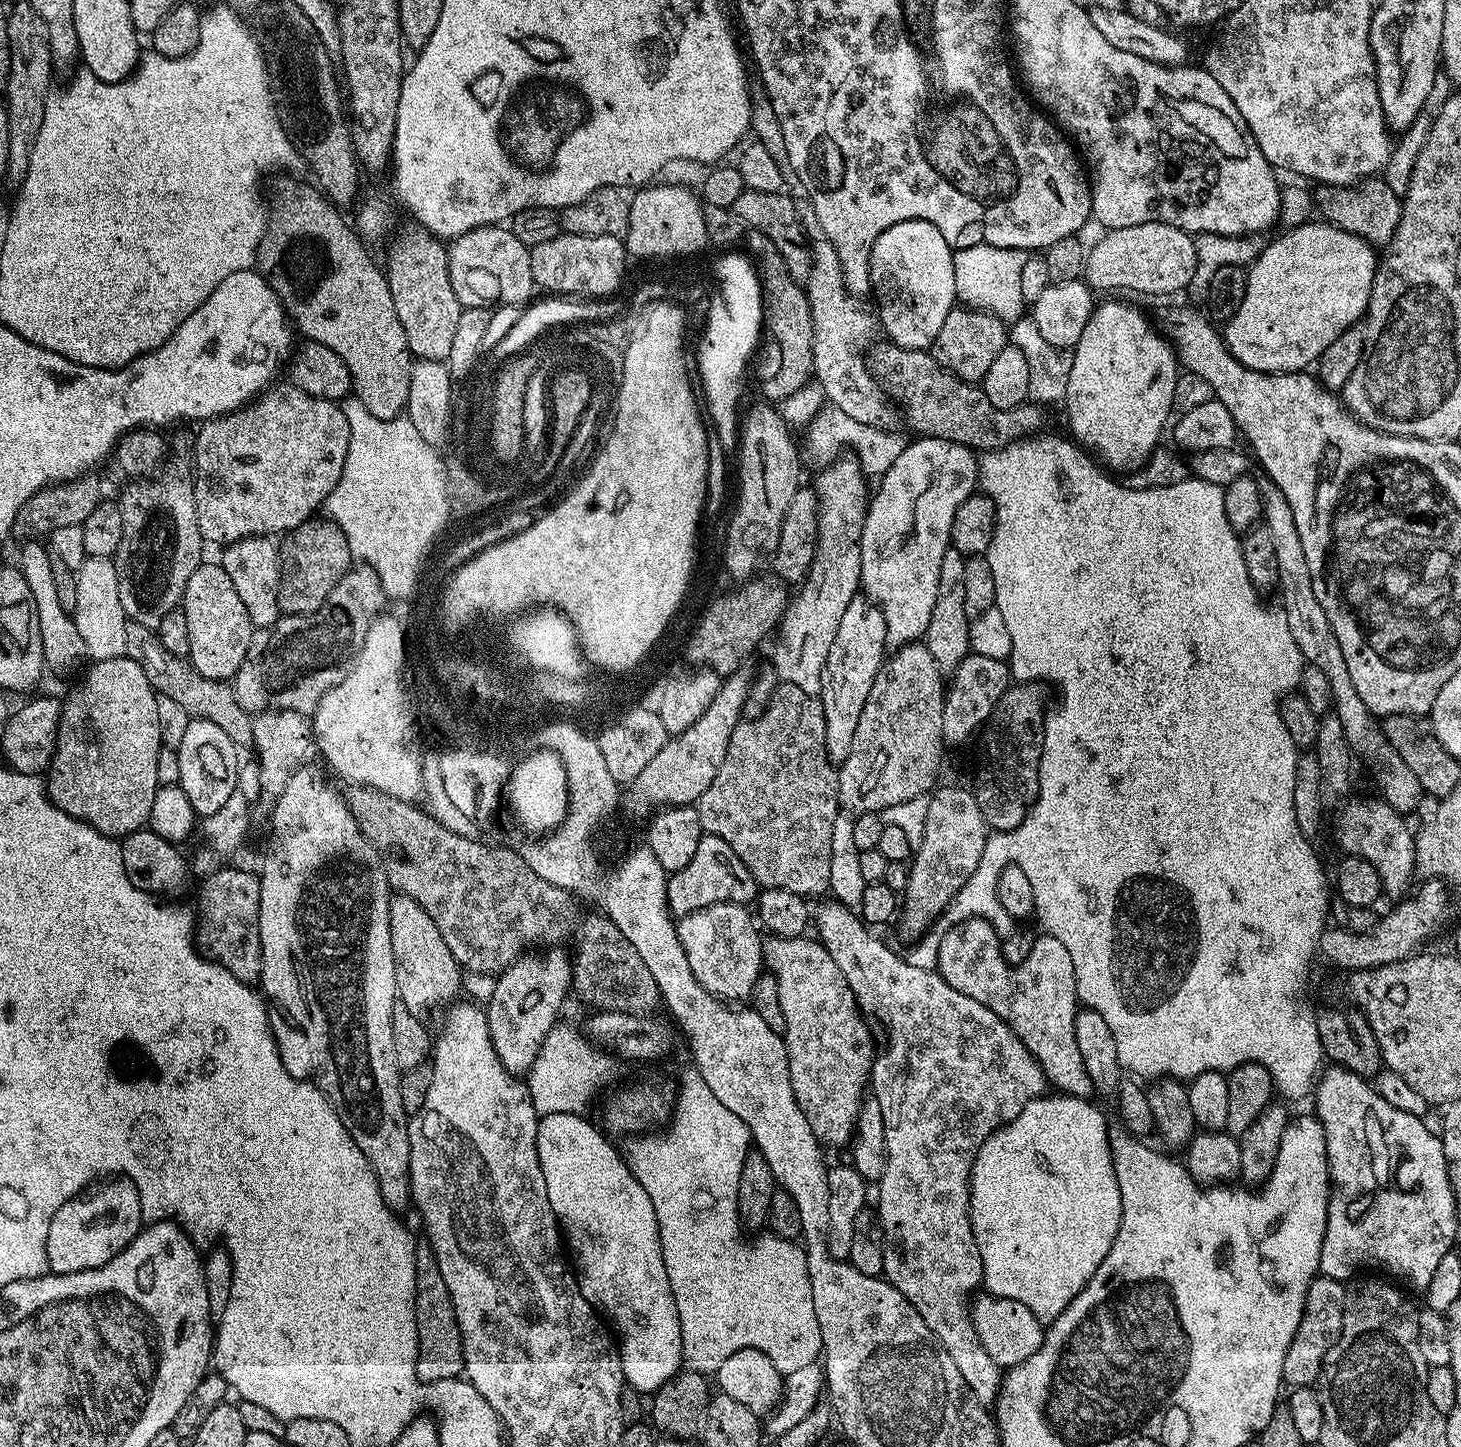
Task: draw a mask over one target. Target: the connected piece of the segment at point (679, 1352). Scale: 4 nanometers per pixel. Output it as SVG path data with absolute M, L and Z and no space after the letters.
M571 1112L546 1114L538 1119L536 1145L542 1178L546 1178L546 1198L550 1198L556 1223L566 1241L580 1293L605 1317L612 1316L611 1327L618 1333L622 1374L627 1387L636 1388L642 1394L655 1394L671 1376L681 1371L684 1351L678 1310L662 1258L661 1230L654 1214L654 1202L650 1202L650 1194L642 1190L638 1178L628 1169L621 1149L616 1149L617 1145L595 1123L592 1125L584 1118Z

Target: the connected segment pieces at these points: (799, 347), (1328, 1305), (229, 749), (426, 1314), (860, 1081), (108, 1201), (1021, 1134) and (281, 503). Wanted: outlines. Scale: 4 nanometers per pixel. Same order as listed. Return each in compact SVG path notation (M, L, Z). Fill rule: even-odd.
M761 239L760 260L758 271L764 297L764 310L772 310L772 320L790 320L792 324L788 330L778 330L780 326L774 324L768 328L776 328L774 334L780 332L780 338L774 345L775 351L780 351L780 361L776 364L776 373L764 384L765 401L782 402L790 398L798 390L802 390L813 379L812 359L814 358L814 332L811 320L811 308L805 289L794 278L790 278L790 270L778 250L774 241ZM776 400L776 401L772 401Z
M1317 1275L1313 1280L1306 1294L1304 1317L1294 1334L1294 1342L1290 1342L1290 1350L1286 1350L1286 1362L1282 1362L1282 1381L1289 1389L1311 1388L1319 1381L1326 1354L1342 1334L1345 1291L1341 1281L1329 1276Z
M192 718L175 751L178 754L178 767L182 770L178 786L186 794L192 811L200 818L212 818L223 813L223 808L231 802L236 792L236 775L240 772L240 760L236 757L238 745L220 727L214 726L214 722Z
M427 1238L417 1239L414 1274L416 1275L414 1278L414 1290L416 1291L414 1318L418 1326L418 1350L420 1351L420 1355L416 1358L416 1373L421 1384L436 1384L439 1380L455 1380L464 1370L462 1338L454 1314L454 1302L450 1298L450 1289L447 1288L446 1281L442 1278L442 1269L434 1258L434 1246Z
M807 935L794 938L772 936L765 939L762 944L762 960L767 971L772 972L778 982L782 1018L786 1018L786 1030L782 1035L788 1055L788 1073L794 1098L802 1114L806 1114L806 1122L810 1122L810 1130L814 1130L817 1140L825 1145L847 1145L853 1139L856 1122L860 1119L860 1103L864 1100L870 1084L874 1063L872 1038L862 1020L864 1018L856 1003L856 995L850 990L846 978L842 978L842 970L838 970L819 939L808 939Z
M127 1178L117 1181L117 1184L108 1184L97 1192L77 1196L54 1214L44 1249L49 1269L55 1275L109 1264L140 1233L142 1210L138 1190Z
M1054 1094L1056 1096L1044 1096L1031 1100L1010 1123L991 1136L991 1138L981 1146L976 1161L972 1167L972 1229L974 1238L978 1242L978 1250L982 1254L982 1264L984 1266L983 1287L993 1296L1010 1298L1014 1302L1022 1302L1032 1313L1042 1322L1051 1322L1058 1318L1074 1302L1076 1295L1094 1278L1094 1270L1102 1266L1102 1258L1110 1254L1110 1246L1114 1246L1114 1238L1118 1234L1118 1226L1122 1218L1122 1198L1118 1190L1118 1178L1112 1165L1112 1148L1108 1144L1109 1121L1104 1121L1104 1116L1091 1103L1088 1098L1070 1096L1067 1094Z
M277 383L260 393L255 400L247 403L235 412L229 412L227 416L218 416L209 419L202 428L202 434L195 438L194 456L195 488L194 498L197 499L198 526L201 528L203 539L210 545L220 544L227 546L245 540L251 536L275 537L275 532L289 534L300 524L307 524L317 515L318 509L323 505L325 498L338 486L338 478L342 478L342 466L346 466L346 450L350 446L350 422L346 422L346 414L339 403L322 398L314 398L302 390L292 387L291 383Z

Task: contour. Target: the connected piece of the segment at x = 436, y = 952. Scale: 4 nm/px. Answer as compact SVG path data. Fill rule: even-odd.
M399 894L391 897L390 940L396 963L396 995L406 1002L406 1010L410 1010L414 1018L427 1021L431 1012L438 1011L443 1004L451 1005L457 999L461 965L456 963L450 946L446 946L446 938L442 938L438 926L434 926L434 920L418 902L414 902L414 898Z

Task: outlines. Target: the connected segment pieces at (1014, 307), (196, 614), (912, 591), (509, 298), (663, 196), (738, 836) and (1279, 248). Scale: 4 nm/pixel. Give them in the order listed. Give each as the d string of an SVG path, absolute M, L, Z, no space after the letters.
M975 244L969 248L957 248L954 258L954 282L956 298L961 305L979 308L1011 326L1025 315L1026 305L1022 298L1022 265L1029 253L1023 248L995 248L989 244Z
M202 562L186 583L182 607L186 614L186 630L190 638L190 663L202 678L231 681L246 658L253 635L250 614L242 606L242 598L230 582L224 566L219 562Z
M920 436L913 444L912 441L905 443L902 454L898 454L898 458L894 458L890 470L886 470L884 475L879 477L877 484L880 485L877 488L875 485L874 491L871 493L868 513L864 516L864 529L860 535L860 557L862 558L860 587L866 593L867 599L880 608L886 618L886 638L889 649L895 650L903 647L904 644L917 643L925 635L927 627L930 625L930 616L934 611L935 598L938 597L939 566L942 564L943 555L950 547L954 514L958 510L958 506L962 506L962 502L966 502L966 498L970 498L977 491L979 478L980 465L977 453L973 449L962 446L958 442L950 442L933 436Z
M489 226L475 228L455 237L447 245L448 269L454 294L466 308L482 306L492 308L496 304L520 304L524 306L533 299L532 253L526 245L514 238L511 227Z
M655 184L641 187L630 202L630 226L626 241L632 251L687 253L698 248L702 242L709 243L708 227L704 221L705 205L701 197L693 189L692 193L680 184Z
M779 683L770 700L770 706L766 710L766 714L762 714L762 718L757 720L741 719L740 724L734 726L734 734L730 734L730 746L726 746L726 758L730 758L730 756L794 756L794 762L810 762L810 776L798 776L798 772L792 766L794 762L744 762L744 770L742 770L742 768L738 768L738 760L728 760L728 772L719 769L718 774L714 774L714 782L710 782L710 786L699 798L698 811L701 829L707 835L722 838L722 842L726 842L730 846L730 850L734 850L734 854L738 854L738 858L742 858L746 870L750 870L750 874L756 880L757 885L764 888L790 890L794 894L805 898L825 895L830 886L830 838L841 807L840 778L837 765L828 757L828 751L826 750L826 714L820 697L806 694L806 690L801 690L792 683Z
M1309 222L1289 227L1289 232L1282 233L1273 244L1266 245L1264 253L1253 262L1252 268L1249 267L1247 269L1246 298L1242 298L1242 306L1238 306L1238 310L1226 321L1222 328L1222 339L1225 346L1228 347L1228 352L1232 359L1239 362L1242 366L1246 366L1255 372L1271 372L1273 374L1303 372L1311 369L1319 361L1320 356L1326 350L1326 346L1330 346L1330 342L1334 342L1334 338L1338 338L1338 334L1342 334L1347 328L1352 327L1367 313L1368 299L1372 293L1372 283L1376 277L1378 267L1378 256L1374 254L1376 252L1363 238L1354 236L1352 233L1336 227L1334 224L1327 222L1319 223Z

